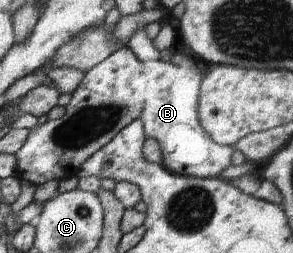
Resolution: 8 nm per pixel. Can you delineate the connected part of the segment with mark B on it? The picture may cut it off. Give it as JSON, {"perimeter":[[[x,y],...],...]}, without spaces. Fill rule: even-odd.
{"perimeter":[[[197,61],[197,66],[177,66],[169,63],[169,72],[157,80],[151,96],[145,99],[140,120],[146,138],[159,142],[162,152],[161,164],[175,174],[192,177],[219,178],[231,166],[234,147],[213,142],[211,136],[201,128],[197,106],[199,88],[209,72],[209,65]],[[200,66],[203,66],[203,69]]]}

